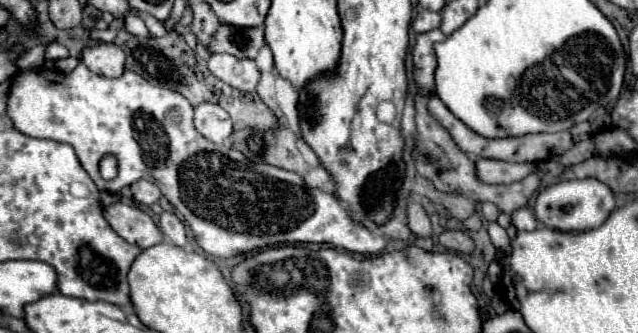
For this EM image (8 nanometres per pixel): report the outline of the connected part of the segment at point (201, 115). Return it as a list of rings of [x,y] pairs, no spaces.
[[[201,103],[195,107],[195,129],[213,143],[223,143],[231,131],[233,123],[225,109],[213,103]]]

